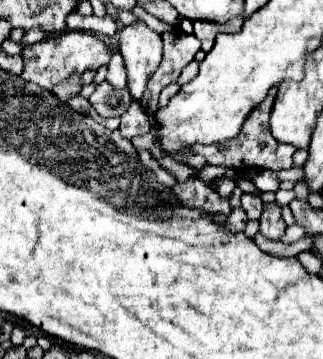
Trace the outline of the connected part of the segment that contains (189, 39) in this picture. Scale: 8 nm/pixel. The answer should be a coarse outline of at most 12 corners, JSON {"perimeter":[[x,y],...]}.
{"perimeter":[[180,28],[162,34],[164,58],[140,106],[152,116],[158,94],[194,60],[200,40]]}

